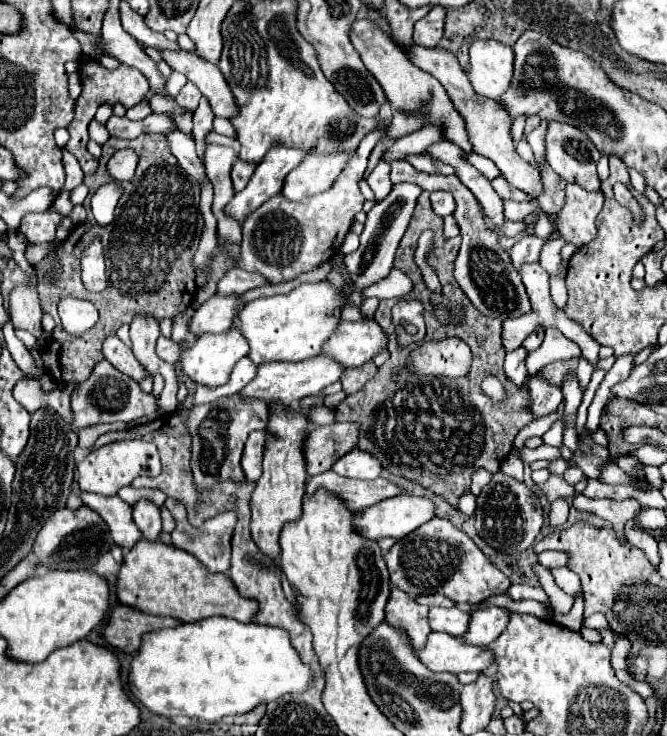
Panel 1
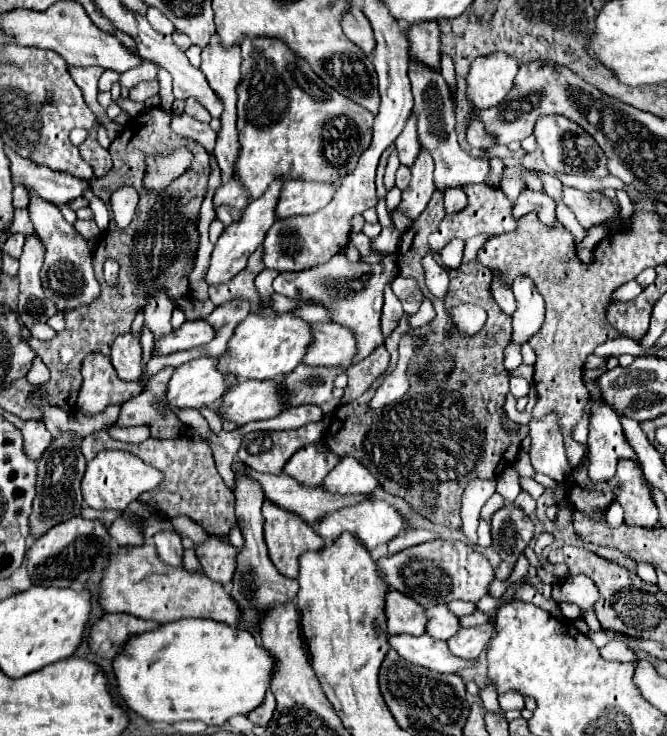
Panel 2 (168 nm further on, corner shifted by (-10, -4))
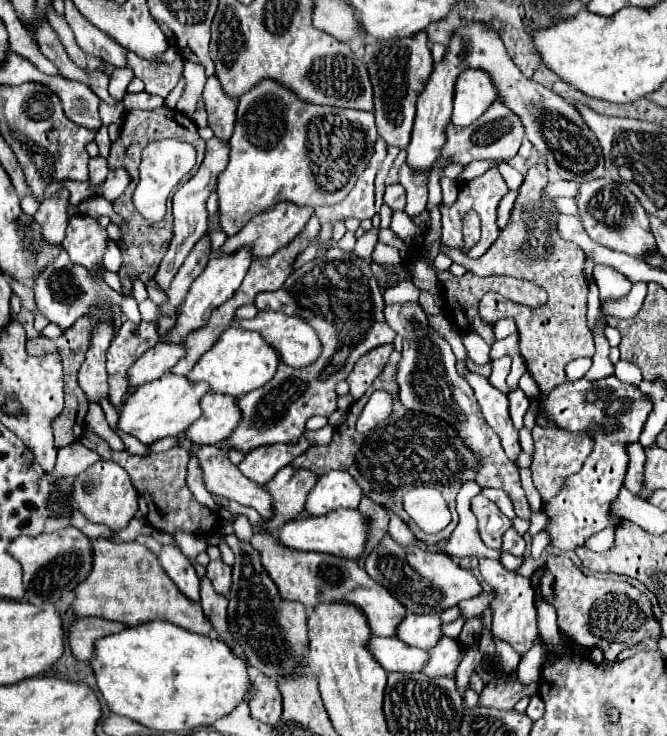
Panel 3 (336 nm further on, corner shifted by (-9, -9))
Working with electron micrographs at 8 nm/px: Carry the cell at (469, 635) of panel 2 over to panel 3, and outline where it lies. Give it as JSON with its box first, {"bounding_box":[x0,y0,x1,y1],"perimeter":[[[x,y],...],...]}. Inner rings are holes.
{"bounding_box":[422,637,464,677],"perimeter":[[[442,637],[436,643],[436,647],[432,647],[428,653],[430,653],[430,659],[424,665],[422,673],[428,677],[452,677],[462,659],[464,649],[456,639]]]}

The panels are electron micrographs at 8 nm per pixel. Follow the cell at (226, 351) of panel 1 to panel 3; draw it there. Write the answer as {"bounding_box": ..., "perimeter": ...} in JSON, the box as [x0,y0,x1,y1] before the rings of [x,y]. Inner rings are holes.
{"bounding_box":[118,373,208,445],"perimeter":[[[166,373],[124,401],[122,409],[118,411],[118,429],[134,435],[144,445],[152,445],[164,437],[176,437],[186,429],[186,425],[192,425],[202,415],[198,401],[204,393],[208,393],[206,385],[190,385],[184,375]]]}

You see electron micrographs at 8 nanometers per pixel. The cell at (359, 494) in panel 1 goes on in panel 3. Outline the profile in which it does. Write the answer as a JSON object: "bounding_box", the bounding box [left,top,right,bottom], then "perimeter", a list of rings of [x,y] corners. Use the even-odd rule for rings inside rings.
{"bounding_box":[194,445,270,519],"perimeter":[[[198,445],[194,449],[208,493],[226,497],[246,507],[254,507],[262,519],[270,517],[270,495],[262,485],[246,479],[216,445]]]}

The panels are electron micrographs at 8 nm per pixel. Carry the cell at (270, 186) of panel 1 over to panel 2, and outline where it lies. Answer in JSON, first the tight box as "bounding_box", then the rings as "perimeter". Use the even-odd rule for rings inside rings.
{"bounding_box":[207,178,285,284],"perimeter":[[[275,178],[269,188],[259,196],[255,198],[243,212],[241,212],[241,218],[235,220],[231,226],[225,226],[223,234],[219,236],[217,244],[215,244],[215,250],[211,254],[211,264],[209,264],[209,270],[207,270],[207,284],[221,284],[221,282],[227,282],[231,280],[237,272],[241,272],[247,264],[247,258],[251,252],[255,252],[257,246],[261,246],[263,242],[263,236],[267,234],[267,228],[271,228],[271,224],[275,222],[275,208],[277,208],[277,202],[279,202],[279,194],[283,190],[283,184],[285,180],[283,178]]]}

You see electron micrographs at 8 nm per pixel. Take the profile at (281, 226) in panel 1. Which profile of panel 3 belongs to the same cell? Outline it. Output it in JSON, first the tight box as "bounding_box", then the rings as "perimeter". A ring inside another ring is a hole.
{"bounding_box":[316,139,386,241],"perimeter":[[[380,139],[374,147],[374,157],[368,165],[368,169],[360,175],[360,179],[356,181],[356,187],[348,193],[348,197],[332,207],[322,207],[316,209],[320,221],[322,221],[322,233],[318,235],[318,241],[328,241],[332,237],[332,225],[336,223],[336,219],[348,219],[348,217],[356,217],[356,219],[372,219],[374,217],[374,177],[382,165],[386,157],[386,143]]]}

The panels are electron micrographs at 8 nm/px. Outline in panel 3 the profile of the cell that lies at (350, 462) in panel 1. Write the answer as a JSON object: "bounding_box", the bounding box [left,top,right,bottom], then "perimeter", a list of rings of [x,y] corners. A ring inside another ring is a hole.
{"bounding_box":[304,471,362,517],"perimeter":[[[330,471],[318,477],[316,485],[308,493],[304,511],[312,517],[318,517],[334,509],[356,509],[360,499],[362,499],[362,491],[348,473]]]}

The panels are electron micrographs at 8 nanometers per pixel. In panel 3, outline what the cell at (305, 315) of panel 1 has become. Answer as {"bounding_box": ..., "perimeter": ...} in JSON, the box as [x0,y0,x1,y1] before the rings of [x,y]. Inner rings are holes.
{"bounding_box":[186,323,280,399],"perimeter":[[[232,323],[220,335],[220,339],[198,359],[198,363],[192,367],[192,371],[186,377],[190,383],[200,383],[200,381],[208,383],[210,393],[224,393],[224,395],[232,395],[238,399],[266,385],[266,381],[274,377],[278,363],[280,363],[278,353],[274,353],[274,349],[266,345],[266,341],[258,337],[258,333],[244,331],[242,327]]]}

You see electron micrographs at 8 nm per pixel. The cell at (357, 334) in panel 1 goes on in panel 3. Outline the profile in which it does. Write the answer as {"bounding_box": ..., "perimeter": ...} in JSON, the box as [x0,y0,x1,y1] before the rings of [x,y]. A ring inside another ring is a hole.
{"bounding_box":[236,311,322,367],"perimeter":[[[260,311],[254,319],[248,321],[240,321],[236,319],[236,323],[242,329],[250,329],[250,331],[258,331],[262,335],[262,339],[274,347],[278,351],[278,357],[284,365],[290,367],[304,367],[310,365],[318,359],[318,353],[322,351],[322,343],[318,341],[318,335],[314,335],[314,329],[310,329],[310,325],[306,325],[306,321],[298,319],[298,317],[290,317],[284,313],[276,313],[276,311]]]}

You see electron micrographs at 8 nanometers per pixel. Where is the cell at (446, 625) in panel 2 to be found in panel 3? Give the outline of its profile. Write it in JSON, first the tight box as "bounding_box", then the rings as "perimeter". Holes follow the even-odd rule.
{"bounding_box":[396,613,442,649],"perimeter":[[[408,613],[396,629],[396,637],[402,639],[406,645],[418,649],[432,649],[442,633],[440,633],[440,619],[436,615],[414,615]]]}

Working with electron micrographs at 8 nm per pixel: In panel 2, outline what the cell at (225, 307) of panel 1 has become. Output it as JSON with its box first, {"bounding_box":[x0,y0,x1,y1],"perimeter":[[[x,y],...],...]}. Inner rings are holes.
{"bounding_box":[153,320,215,354],"perimeter":[[[193,320],[183,322],[179,330],[167,334],[159,344],[155,344],[153,354],[171,354],[177,350],[189,350],[203,346],[215,338],[215,328],[207,320]]]}

